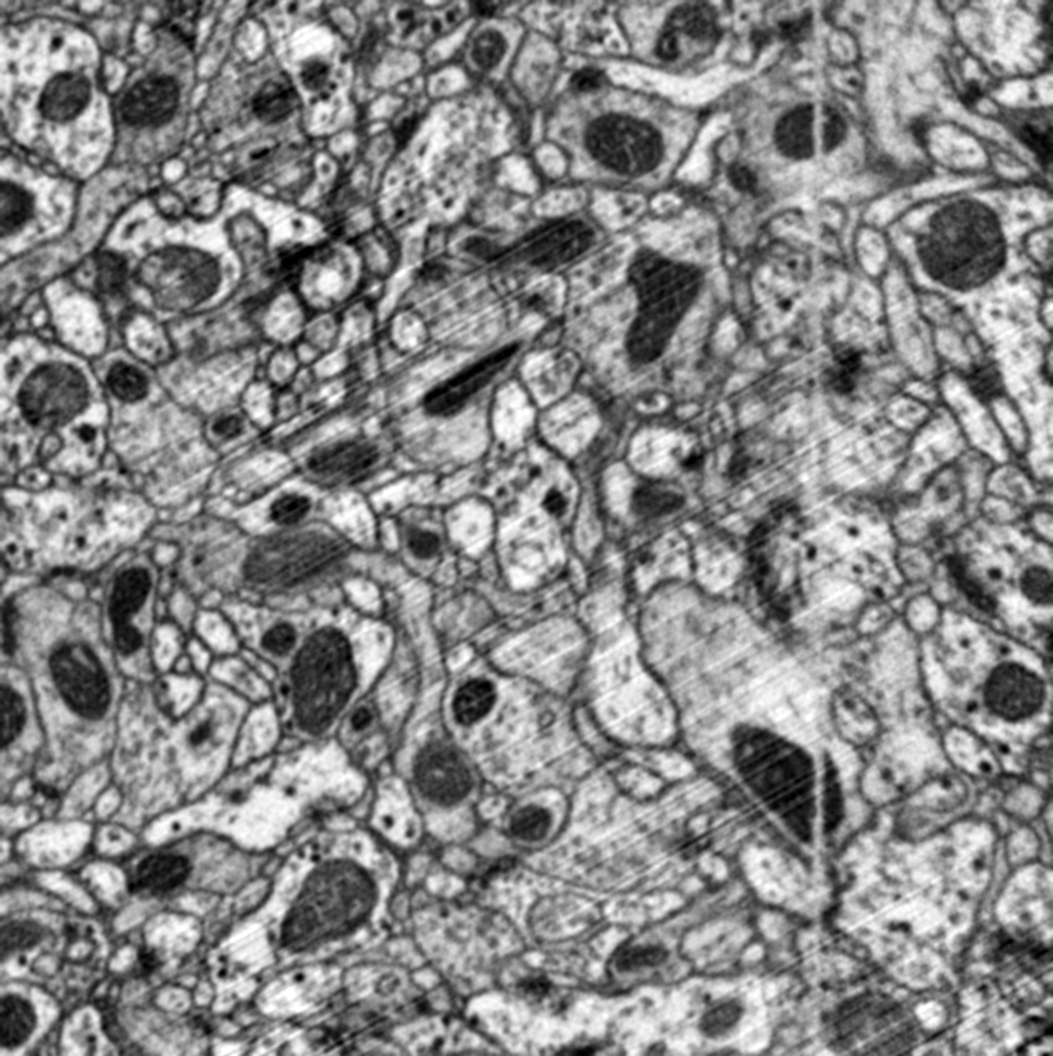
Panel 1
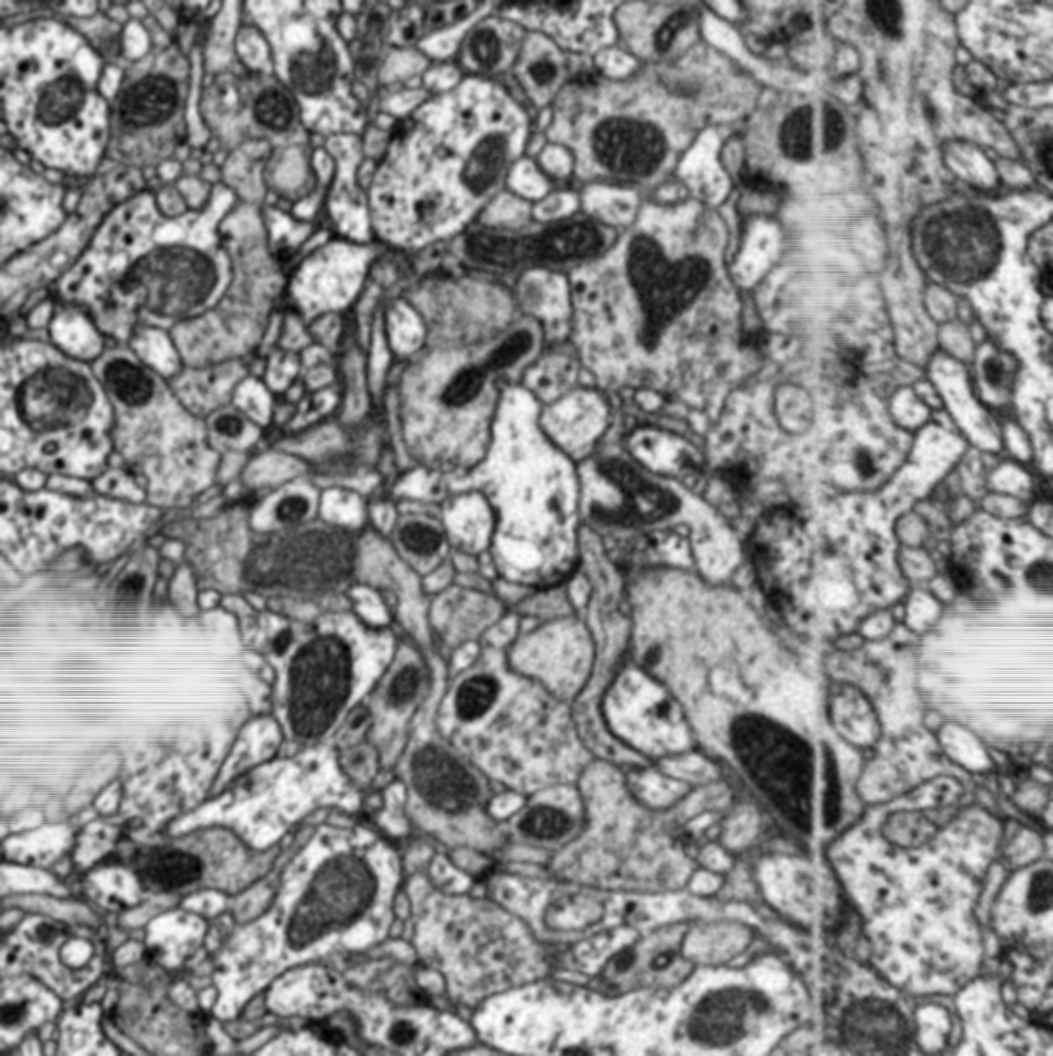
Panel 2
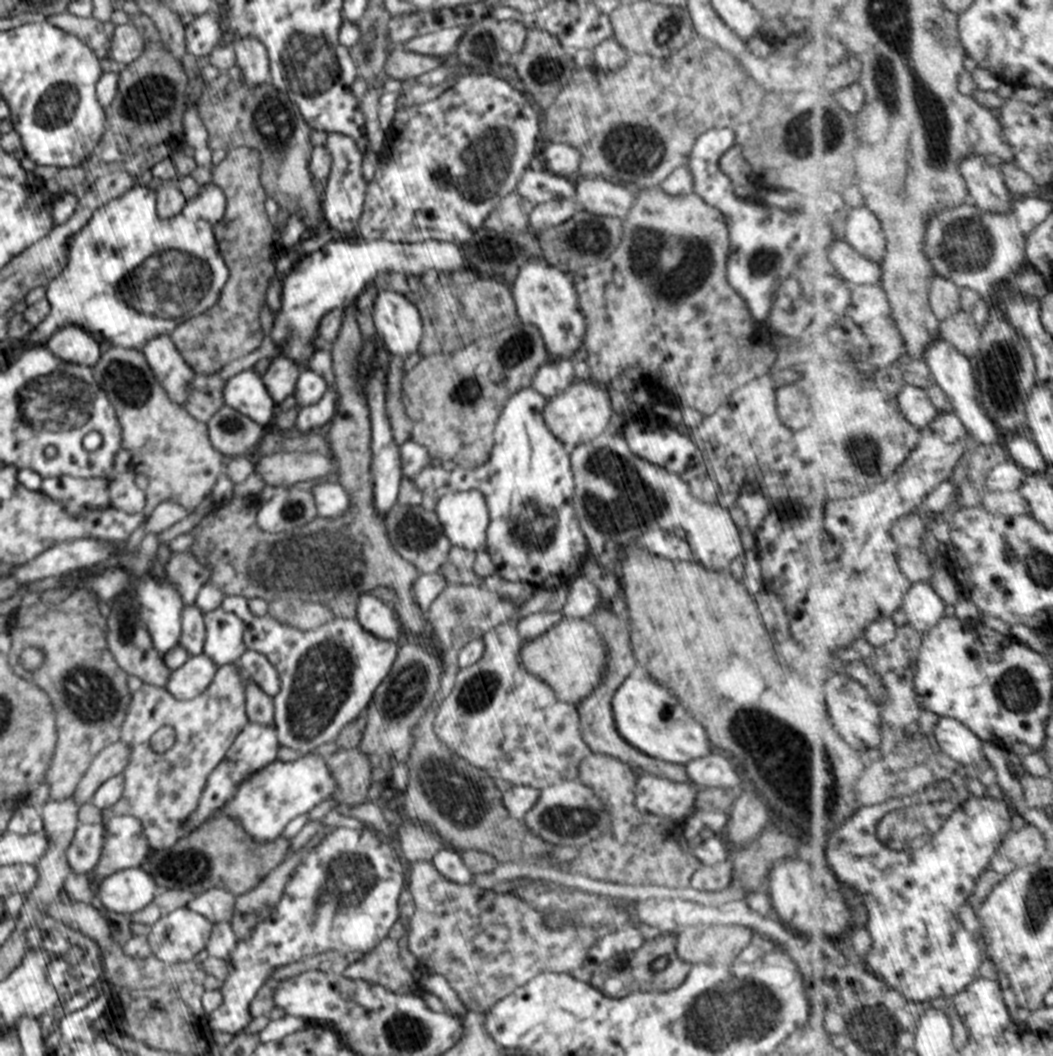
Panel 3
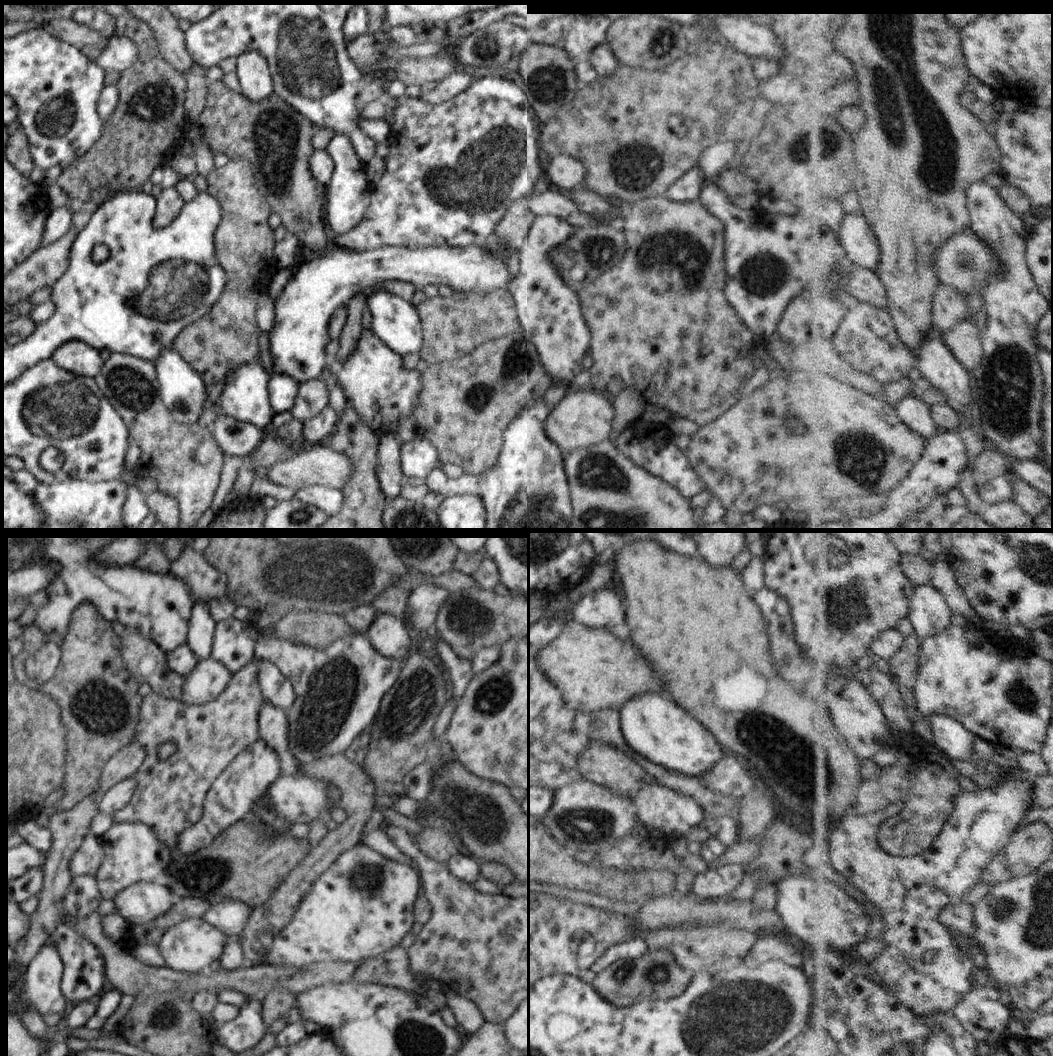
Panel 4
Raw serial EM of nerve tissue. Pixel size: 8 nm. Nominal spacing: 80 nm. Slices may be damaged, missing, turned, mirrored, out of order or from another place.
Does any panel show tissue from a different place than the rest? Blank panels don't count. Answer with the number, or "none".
none

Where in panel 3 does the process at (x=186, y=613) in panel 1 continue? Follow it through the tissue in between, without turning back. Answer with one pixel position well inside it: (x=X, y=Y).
(x=183, y=571)

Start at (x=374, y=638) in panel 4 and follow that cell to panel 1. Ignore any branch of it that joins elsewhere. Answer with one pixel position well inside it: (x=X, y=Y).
(x=364, y=595)

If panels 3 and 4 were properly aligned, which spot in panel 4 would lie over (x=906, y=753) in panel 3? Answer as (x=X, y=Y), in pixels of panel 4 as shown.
(x=909, y=758)

